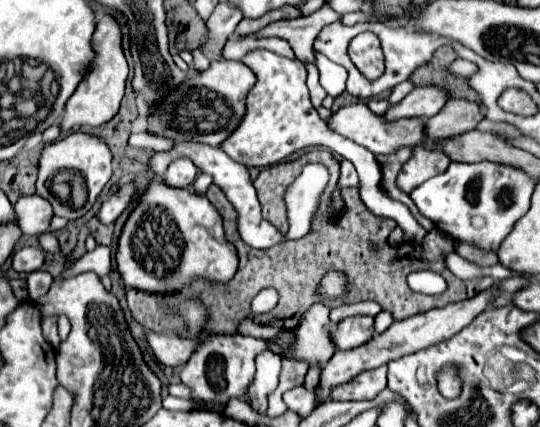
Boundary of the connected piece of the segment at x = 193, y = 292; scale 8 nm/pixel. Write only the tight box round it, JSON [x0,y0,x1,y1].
[182,184,494,334]

